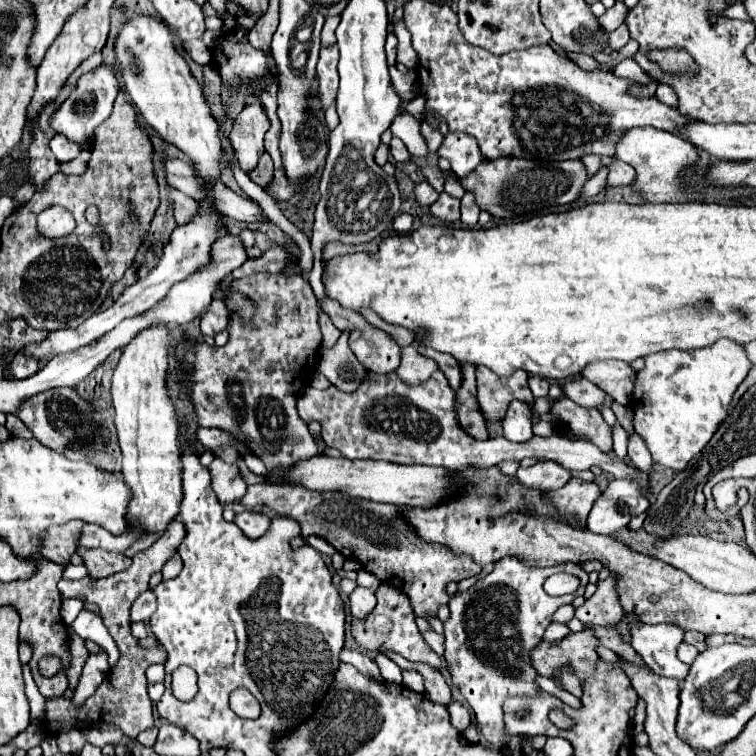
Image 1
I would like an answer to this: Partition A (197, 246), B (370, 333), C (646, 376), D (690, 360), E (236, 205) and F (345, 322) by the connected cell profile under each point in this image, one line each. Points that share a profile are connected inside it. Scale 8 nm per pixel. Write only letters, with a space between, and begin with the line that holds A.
A
B F
C D
E

